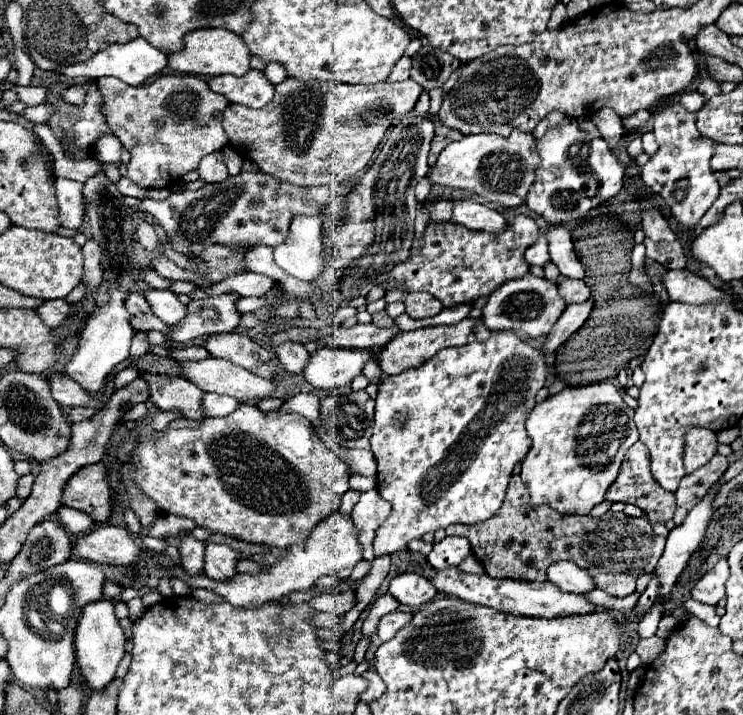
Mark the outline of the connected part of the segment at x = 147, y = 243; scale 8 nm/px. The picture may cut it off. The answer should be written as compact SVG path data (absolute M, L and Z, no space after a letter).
M141 222L141 224L139 224L139 228L137 228L137 240L139 240L139 242L143 244L143 248L147 248L149 252L153 252L153 250L157 250L157 248L161 246L155 228L153 228L151 224L147 224L147 222Z

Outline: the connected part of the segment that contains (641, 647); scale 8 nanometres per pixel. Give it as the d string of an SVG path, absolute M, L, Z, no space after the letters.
M651 636L647 640L639 640L637 644L637 654L641 658L641 662L647 666L651 664L653 660L657 660L657 656L661 656L661 652L665 650L665 640L659 638L659 636Z

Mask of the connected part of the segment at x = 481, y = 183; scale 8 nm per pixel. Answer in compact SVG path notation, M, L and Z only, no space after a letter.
M513 130L507 138L499 134L463 136L463 140L451 142L439 154L437 164L429 172L429 180L431 184L469 190L479 198L505 208L519 208L525 204L527 192L535 180L535 170L541 162L541 156L533 146L535 136L521 130Z

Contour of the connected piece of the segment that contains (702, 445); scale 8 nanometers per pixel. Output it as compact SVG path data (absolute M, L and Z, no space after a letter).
M689 428L683 446L683 462L687 474L695 472L701 464L707 464L715 454L715 448L717 448L715 432L707 428Z

